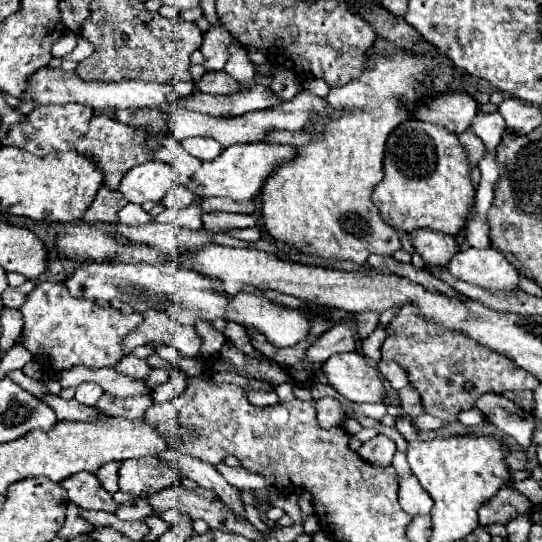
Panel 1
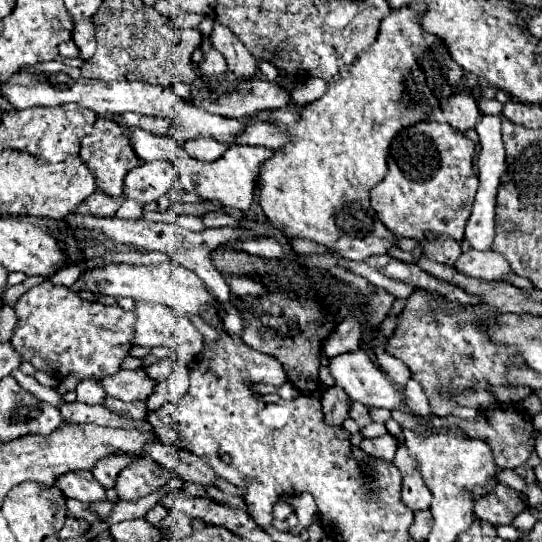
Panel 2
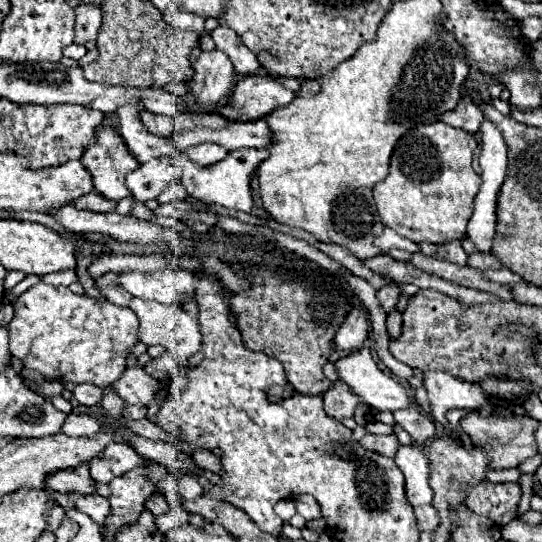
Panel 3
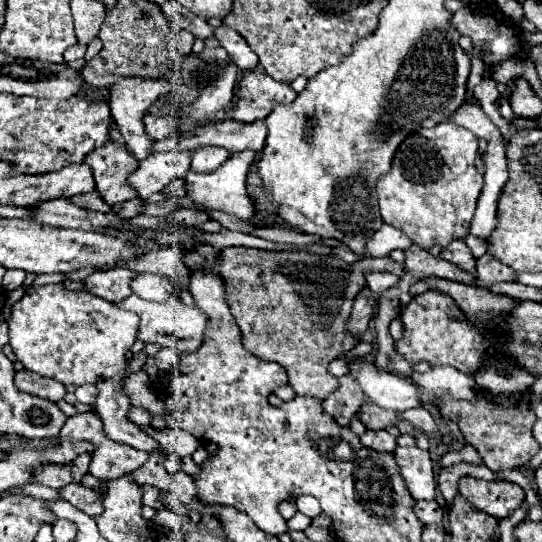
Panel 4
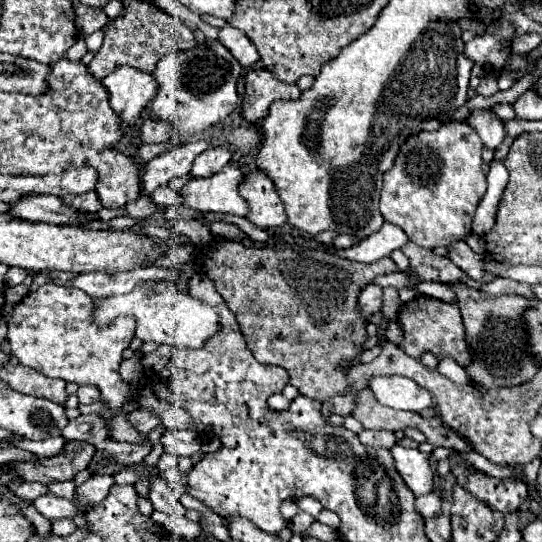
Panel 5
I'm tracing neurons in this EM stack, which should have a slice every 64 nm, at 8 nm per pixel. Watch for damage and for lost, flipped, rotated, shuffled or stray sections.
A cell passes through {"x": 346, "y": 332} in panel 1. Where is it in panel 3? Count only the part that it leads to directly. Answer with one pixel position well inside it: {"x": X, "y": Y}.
{"x": 351, "y": 336}

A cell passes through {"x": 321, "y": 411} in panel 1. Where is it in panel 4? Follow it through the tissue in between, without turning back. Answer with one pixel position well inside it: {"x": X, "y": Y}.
{"x": 345, "y": 403}

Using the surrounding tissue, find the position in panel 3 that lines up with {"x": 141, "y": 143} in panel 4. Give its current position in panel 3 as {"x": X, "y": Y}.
{"x": 141, "y": 143}

